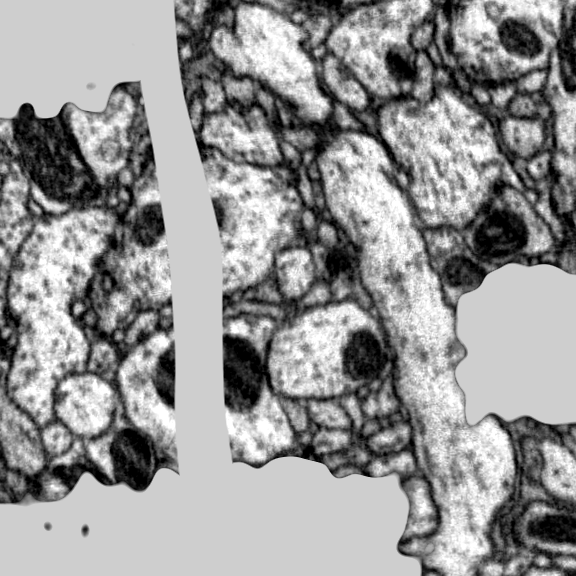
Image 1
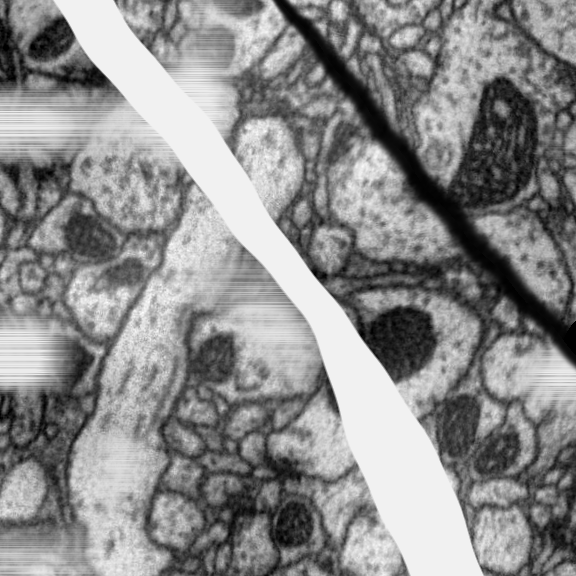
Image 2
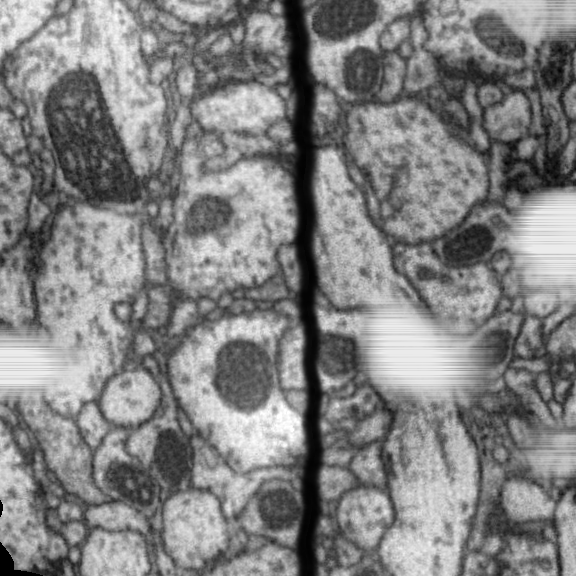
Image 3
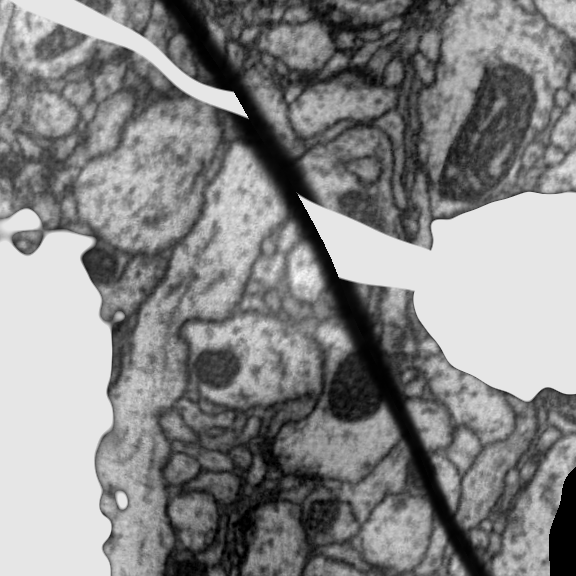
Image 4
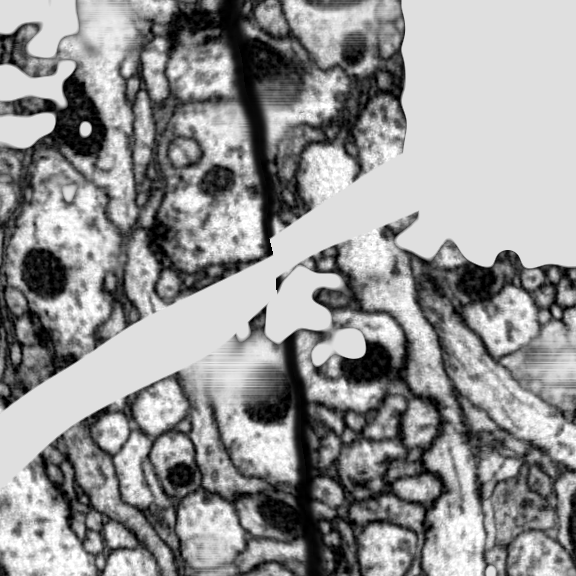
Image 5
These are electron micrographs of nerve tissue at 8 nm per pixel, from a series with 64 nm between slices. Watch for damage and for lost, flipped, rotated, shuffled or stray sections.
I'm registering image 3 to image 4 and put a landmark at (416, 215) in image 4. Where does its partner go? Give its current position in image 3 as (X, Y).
(158, 216)

